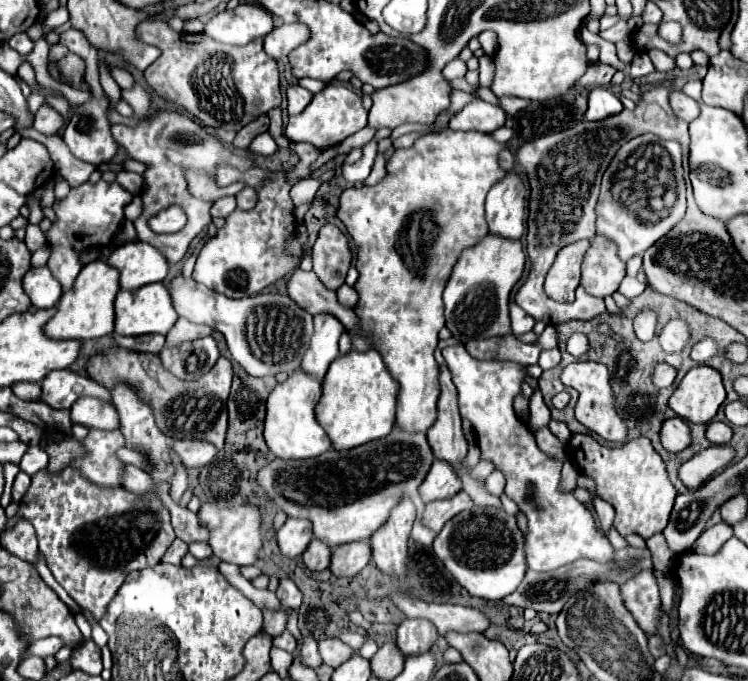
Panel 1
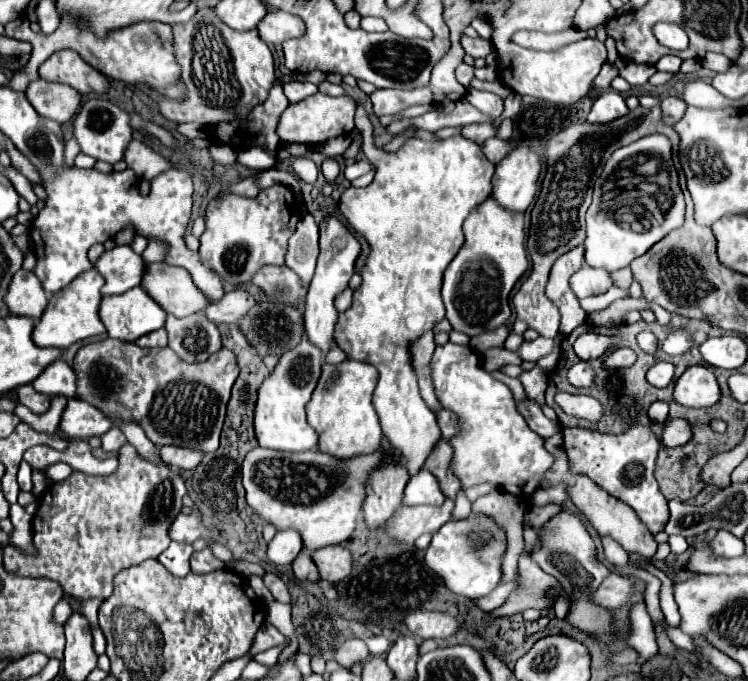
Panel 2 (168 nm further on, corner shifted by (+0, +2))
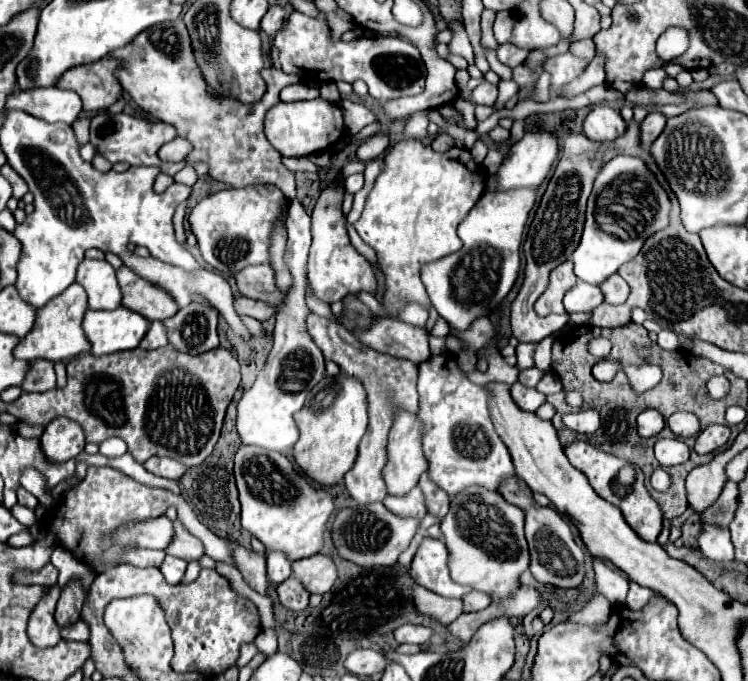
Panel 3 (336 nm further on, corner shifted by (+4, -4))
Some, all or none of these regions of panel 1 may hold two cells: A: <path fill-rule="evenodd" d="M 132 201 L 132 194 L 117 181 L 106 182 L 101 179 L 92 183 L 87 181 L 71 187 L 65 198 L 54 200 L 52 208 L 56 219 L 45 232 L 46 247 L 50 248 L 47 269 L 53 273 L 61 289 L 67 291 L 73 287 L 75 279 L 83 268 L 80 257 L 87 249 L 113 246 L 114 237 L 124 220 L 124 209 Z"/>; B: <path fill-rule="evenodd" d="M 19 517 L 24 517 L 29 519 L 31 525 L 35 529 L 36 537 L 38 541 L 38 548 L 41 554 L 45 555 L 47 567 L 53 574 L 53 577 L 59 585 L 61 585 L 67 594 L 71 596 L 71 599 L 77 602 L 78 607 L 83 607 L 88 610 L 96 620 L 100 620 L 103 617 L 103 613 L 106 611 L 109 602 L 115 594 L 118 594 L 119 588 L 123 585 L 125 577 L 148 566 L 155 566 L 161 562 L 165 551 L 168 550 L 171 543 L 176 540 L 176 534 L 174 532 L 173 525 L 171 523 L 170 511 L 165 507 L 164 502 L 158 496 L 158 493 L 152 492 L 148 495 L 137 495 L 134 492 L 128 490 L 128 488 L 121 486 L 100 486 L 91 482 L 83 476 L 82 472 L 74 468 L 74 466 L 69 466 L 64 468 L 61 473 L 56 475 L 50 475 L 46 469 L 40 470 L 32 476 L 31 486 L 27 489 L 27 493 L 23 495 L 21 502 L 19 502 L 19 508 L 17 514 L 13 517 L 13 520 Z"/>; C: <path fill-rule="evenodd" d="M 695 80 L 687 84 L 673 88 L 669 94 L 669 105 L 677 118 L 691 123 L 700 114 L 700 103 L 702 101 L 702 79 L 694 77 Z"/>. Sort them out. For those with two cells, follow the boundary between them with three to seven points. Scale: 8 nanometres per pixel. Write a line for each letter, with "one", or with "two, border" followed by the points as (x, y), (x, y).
A: one
B: one
C: two, border (679, 87), (686, 95), (700, 102)

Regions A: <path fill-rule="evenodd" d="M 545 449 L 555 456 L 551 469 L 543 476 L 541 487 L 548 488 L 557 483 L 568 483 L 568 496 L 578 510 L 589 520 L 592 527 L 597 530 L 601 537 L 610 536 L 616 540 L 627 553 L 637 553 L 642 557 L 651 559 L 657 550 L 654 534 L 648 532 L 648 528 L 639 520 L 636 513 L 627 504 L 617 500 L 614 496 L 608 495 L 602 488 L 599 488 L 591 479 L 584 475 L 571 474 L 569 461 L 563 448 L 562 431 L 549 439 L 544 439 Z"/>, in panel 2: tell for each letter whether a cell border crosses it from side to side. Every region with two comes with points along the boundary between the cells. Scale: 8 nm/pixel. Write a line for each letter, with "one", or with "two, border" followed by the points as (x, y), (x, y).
A: one

